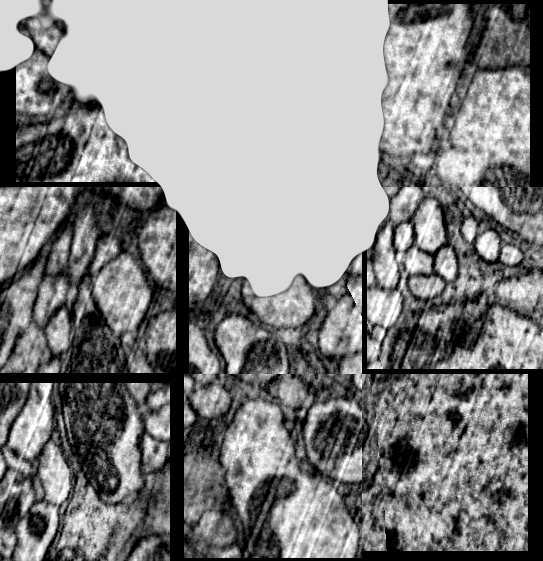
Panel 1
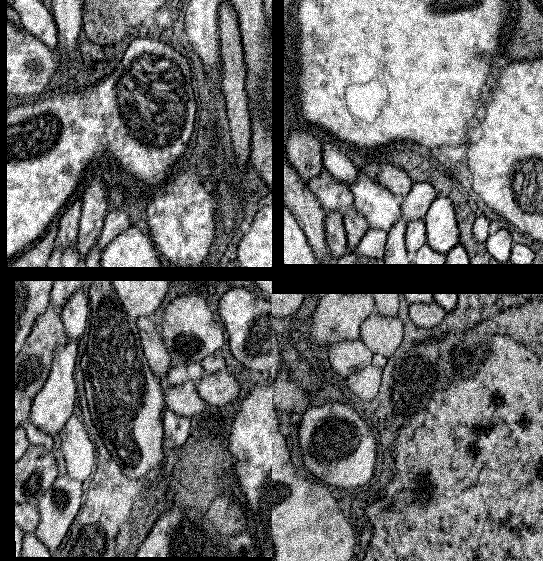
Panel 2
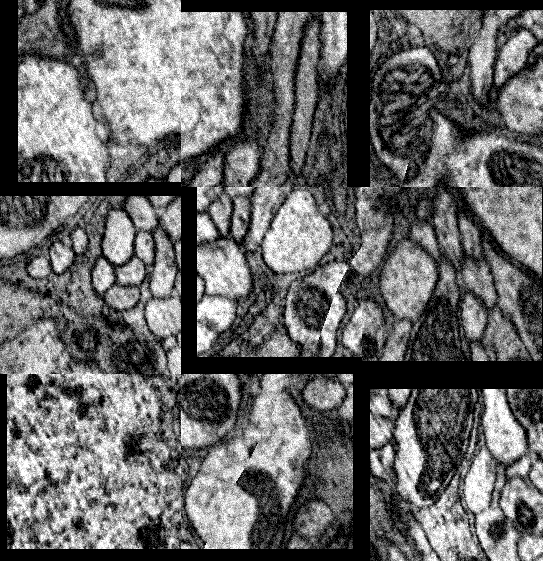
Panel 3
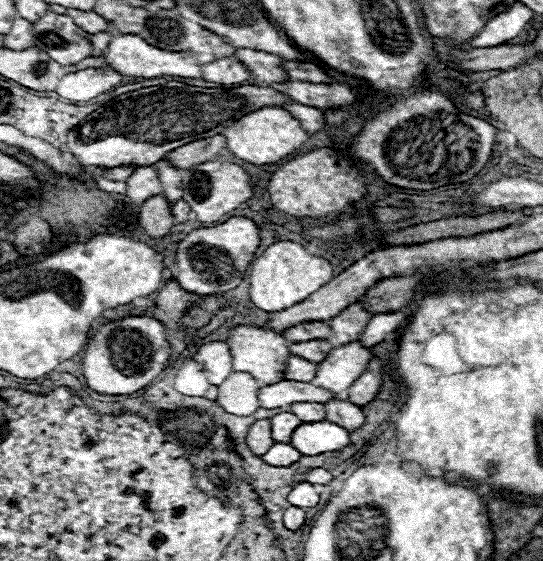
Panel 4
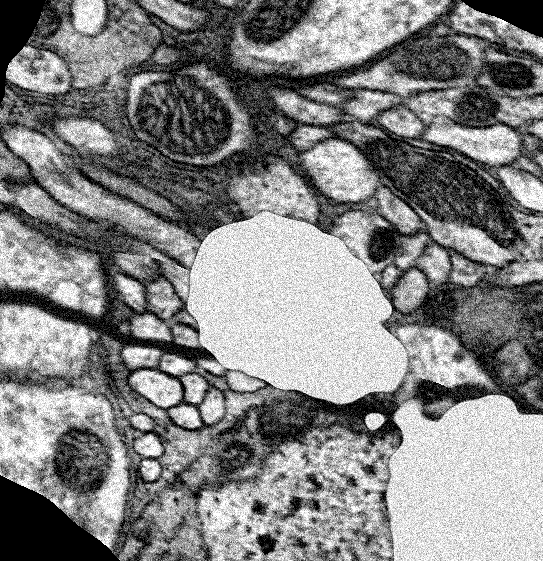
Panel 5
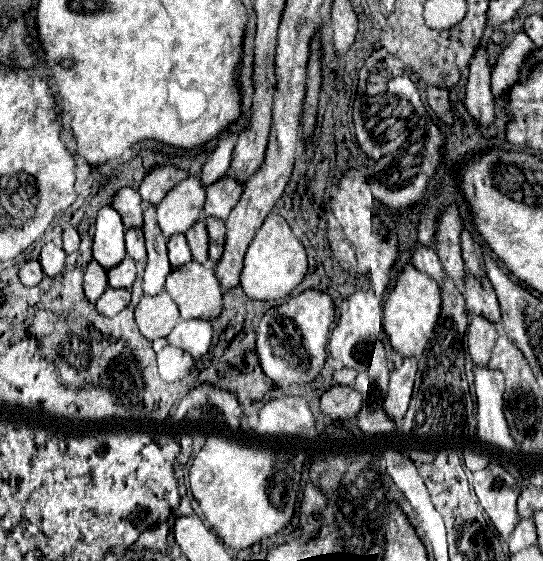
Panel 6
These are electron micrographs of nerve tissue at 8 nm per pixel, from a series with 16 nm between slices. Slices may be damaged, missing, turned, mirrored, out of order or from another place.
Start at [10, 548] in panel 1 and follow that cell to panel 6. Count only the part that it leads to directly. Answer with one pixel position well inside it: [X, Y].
[531, 500]

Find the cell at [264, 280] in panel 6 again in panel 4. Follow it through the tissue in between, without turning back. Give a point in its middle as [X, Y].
[285, 274]

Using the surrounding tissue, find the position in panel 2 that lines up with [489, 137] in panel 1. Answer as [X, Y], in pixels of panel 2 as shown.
[518, 128]

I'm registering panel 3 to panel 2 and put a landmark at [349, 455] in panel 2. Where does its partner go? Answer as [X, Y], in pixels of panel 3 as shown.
[190, 416]

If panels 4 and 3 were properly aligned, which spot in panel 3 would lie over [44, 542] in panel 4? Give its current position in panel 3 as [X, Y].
[35, 496]

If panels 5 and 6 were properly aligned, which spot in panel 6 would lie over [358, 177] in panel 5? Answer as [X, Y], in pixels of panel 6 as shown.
[415, 332]

